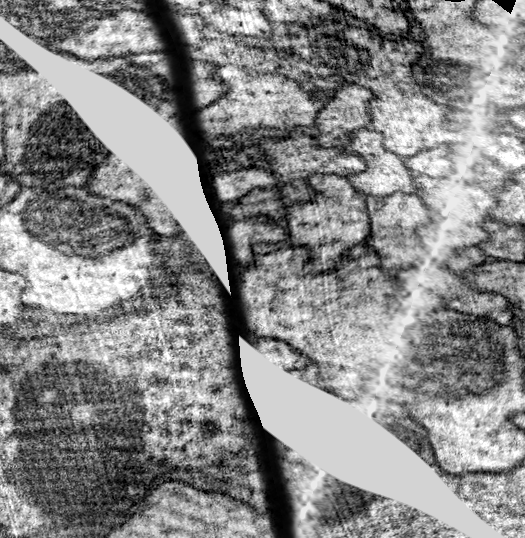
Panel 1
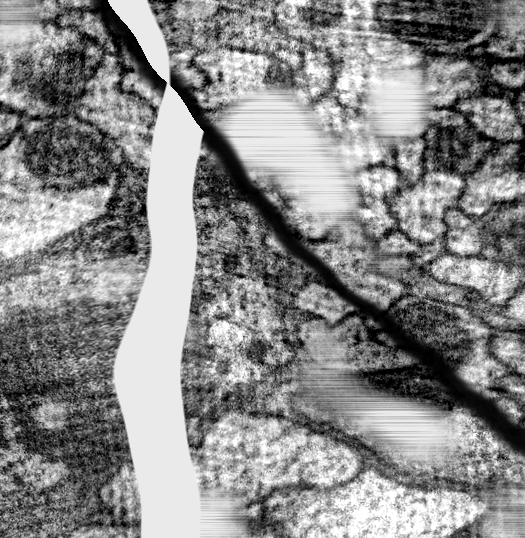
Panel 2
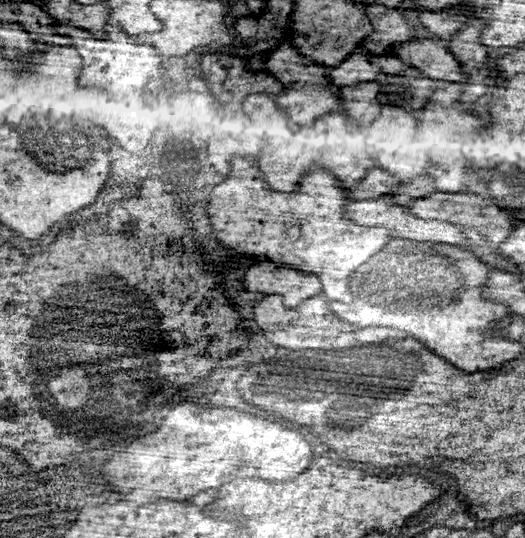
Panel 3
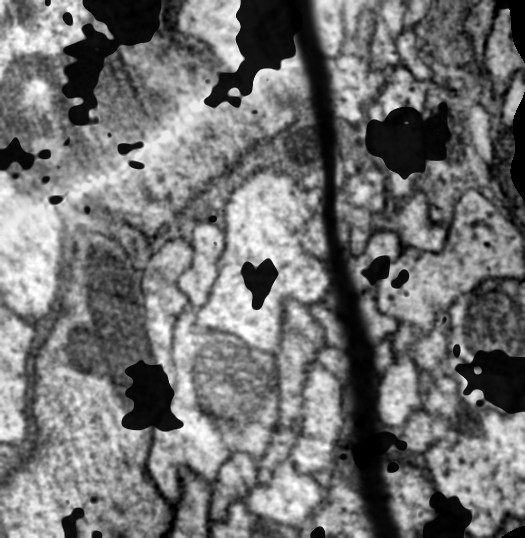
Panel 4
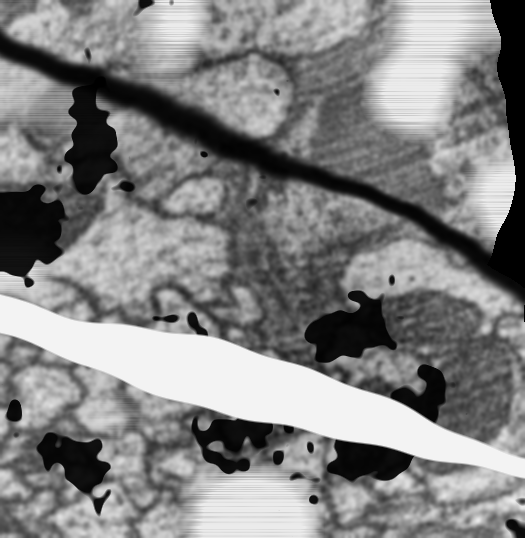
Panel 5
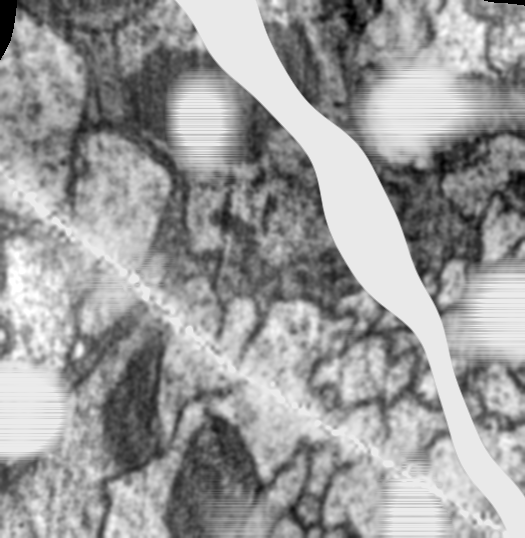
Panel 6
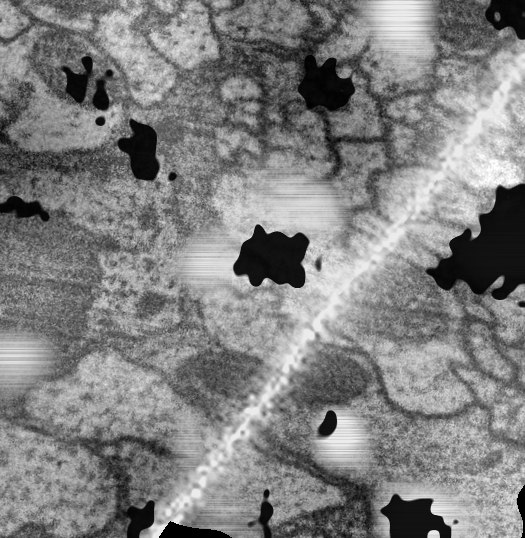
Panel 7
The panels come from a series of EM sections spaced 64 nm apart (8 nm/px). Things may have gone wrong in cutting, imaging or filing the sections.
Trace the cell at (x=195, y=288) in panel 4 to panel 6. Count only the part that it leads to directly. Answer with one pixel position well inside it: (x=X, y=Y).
(x=240, y=320)

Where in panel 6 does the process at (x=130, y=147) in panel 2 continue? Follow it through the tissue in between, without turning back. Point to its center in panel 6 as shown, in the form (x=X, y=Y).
(x=514, y=167)

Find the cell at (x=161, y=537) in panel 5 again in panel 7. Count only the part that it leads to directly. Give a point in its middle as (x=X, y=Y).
(x=350, y=38)

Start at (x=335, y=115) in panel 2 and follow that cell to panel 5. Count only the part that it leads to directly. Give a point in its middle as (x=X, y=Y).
(x=125, y=458)

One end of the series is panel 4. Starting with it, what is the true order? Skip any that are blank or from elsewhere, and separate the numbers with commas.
4, 3, 2, 7, 1, 6, 5

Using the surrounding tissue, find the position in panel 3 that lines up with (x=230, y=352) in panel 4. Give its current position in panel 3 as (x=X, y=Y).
(x=369, y=273)

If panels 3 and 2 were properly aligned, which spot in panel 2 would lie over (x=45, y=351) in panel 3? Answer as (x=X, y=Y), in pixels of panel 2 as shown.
(x=13, y=379)

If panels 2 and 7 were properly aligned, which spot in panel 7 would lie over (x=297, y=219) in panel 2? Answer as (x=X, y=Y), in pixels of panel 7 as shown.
(x=263, y=169)

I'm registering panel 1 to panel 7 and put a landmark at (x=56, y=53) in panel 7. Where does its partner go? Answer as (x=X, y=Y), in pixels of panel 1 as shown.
(x=44, y=217)

